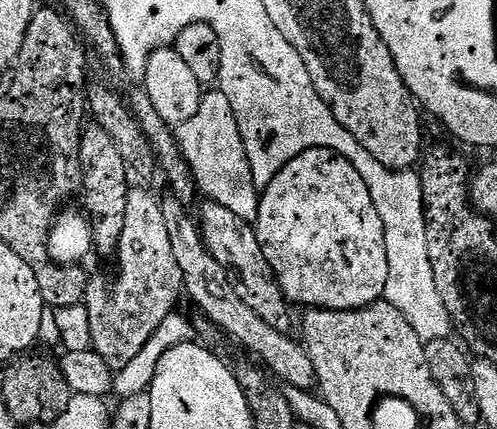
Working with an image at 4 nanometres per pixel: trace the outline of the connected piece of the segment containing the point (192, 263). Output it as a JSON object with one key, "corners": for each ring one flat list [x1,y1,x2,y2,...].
{"corners":[[171,194,160,200,162,218,166,222,166,231,170,237,170,251,174,254,174,262,178,262,178,270,182,270,184,292,200,308,201,312,222,331,229,334,238,343,254,352,254,355,279,380,289,387,313,391,318,384,317,370,311,361,307,348,299,339,292,339,289,333,275,330,267,325,262,318,234,290,234,280,228,271,210,254,204,236,195,215,190,213,189,205,178,202]]}

